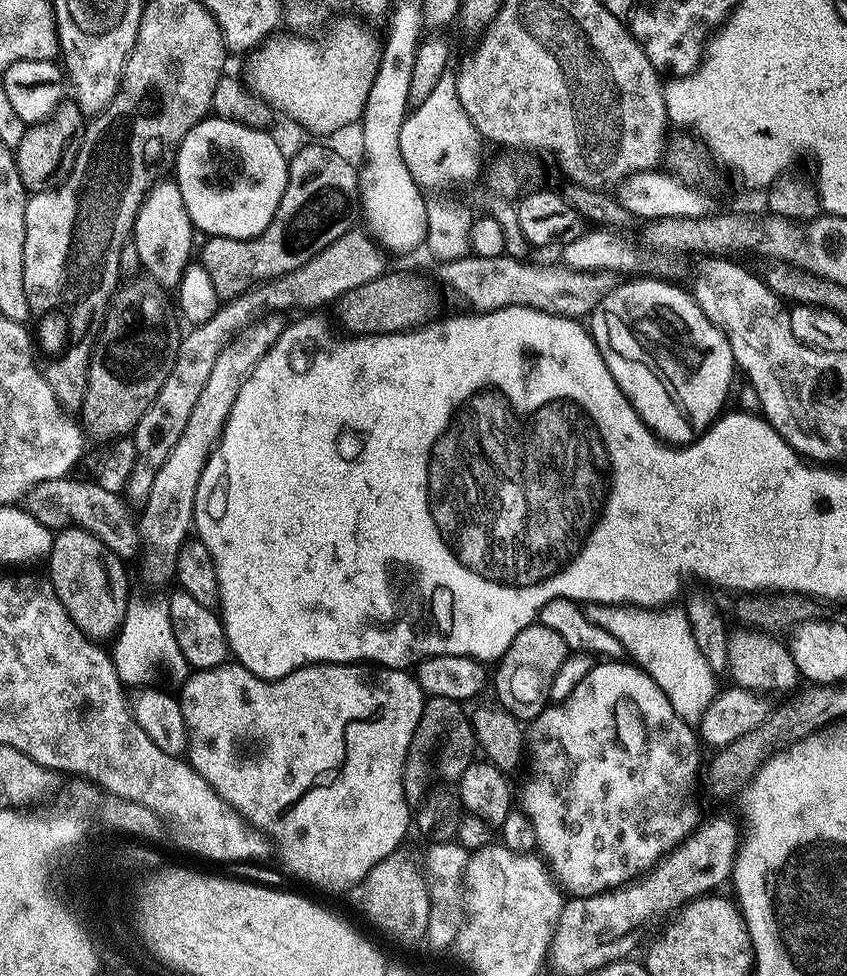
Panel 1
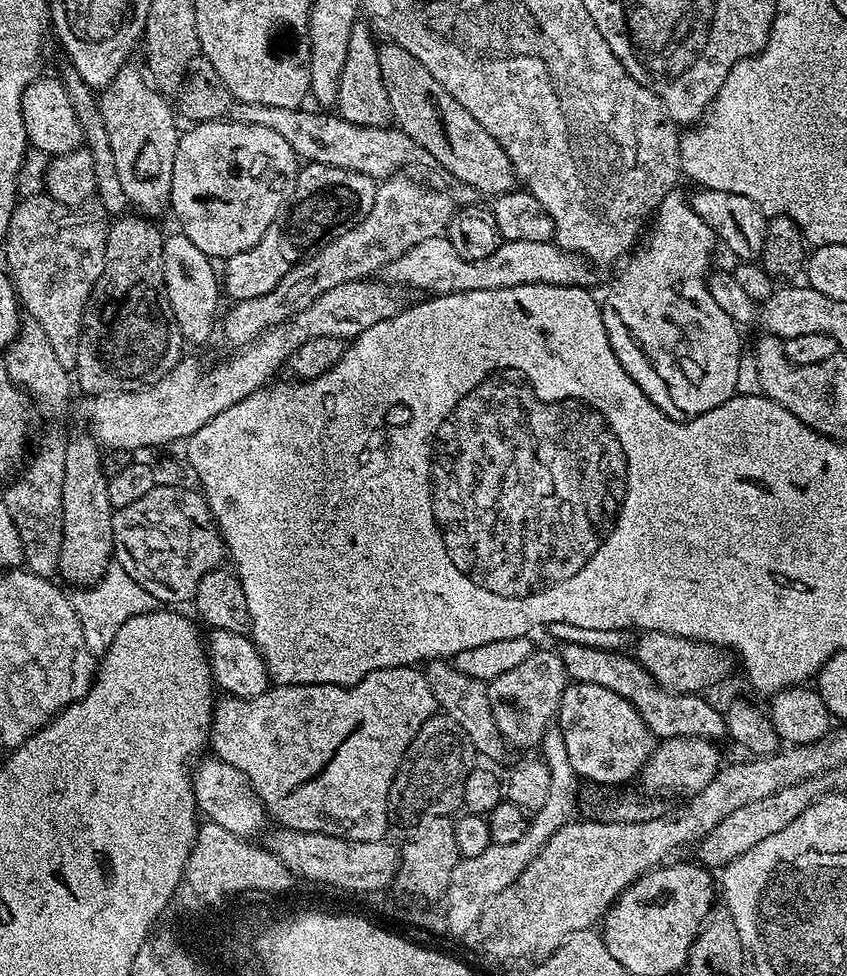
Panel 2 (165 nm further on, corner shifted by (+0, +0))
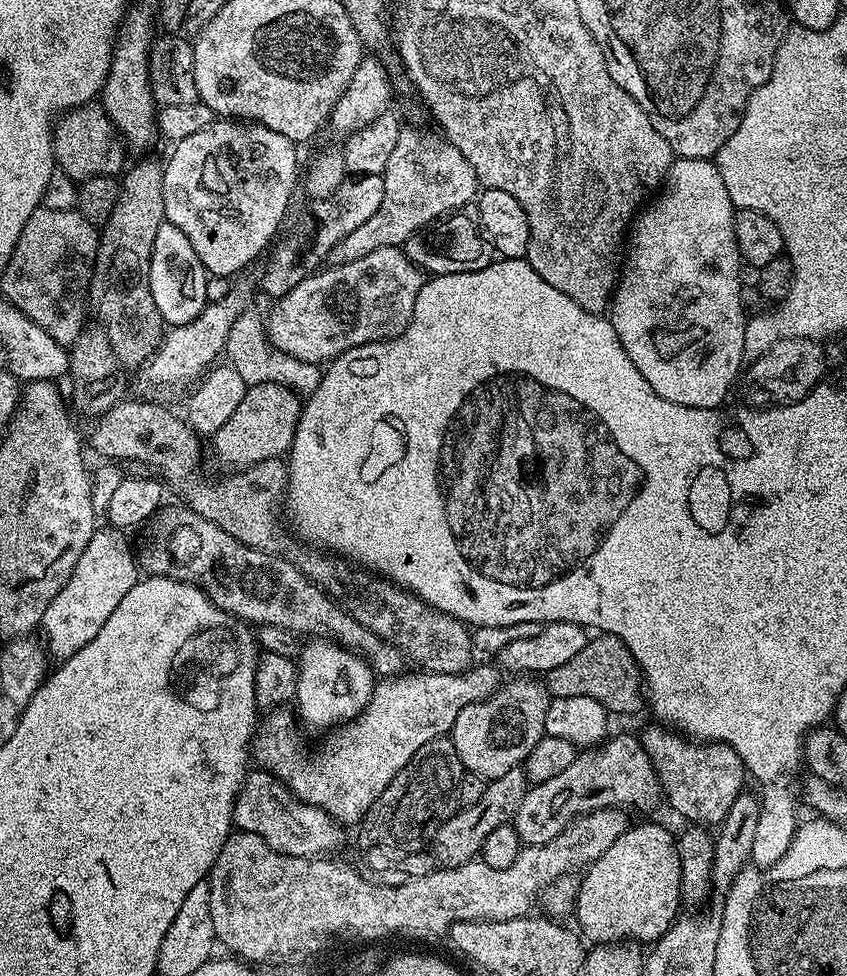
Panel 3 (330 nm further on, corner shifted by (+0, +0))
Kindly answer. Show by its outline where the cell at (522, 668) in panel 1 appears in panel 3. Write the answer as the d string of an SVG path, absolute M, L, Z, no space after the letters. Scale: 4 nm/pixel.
M512 678L505 683L488 700L476 702L466 706L458 718L454 718L454 726L450 733L450 739L454 750L458 750L458 758L462 762L465 772L478 774L486 782L502 778L510 770L521 767L534 746L538 745L546 733L546 710L550 703L548 689L543 683L535 684L532 678Z

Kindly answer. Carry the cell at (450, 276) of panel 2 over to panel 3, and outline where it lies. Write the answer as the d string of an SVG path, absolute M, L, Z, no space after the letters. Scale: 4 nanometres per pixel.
M399 247L374 250L374 254L358 258L358 262L334 264L317 270L298 282L298 286L294 286L290 294L279 297L273 303L276 305L273 306L272 313L268 312L266 316L267 341L282 354L293 356L304 363L324 366L351 348L379 340L391 340L394 336L401 336L411 321L414 302L425 279L425 273L417 265L410 263Z

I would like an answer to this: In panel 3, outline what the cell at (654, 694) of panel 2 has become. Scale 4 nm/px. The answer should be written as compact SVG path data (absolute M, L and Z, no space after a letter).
M648 730L640 736L643 749L659 776L665 801L668 800L671 808L693 825L704 828L719 827L744 790L742 786L744 780L746 781L746 769L741 756L727 744L697 744L679 733L665 733Z

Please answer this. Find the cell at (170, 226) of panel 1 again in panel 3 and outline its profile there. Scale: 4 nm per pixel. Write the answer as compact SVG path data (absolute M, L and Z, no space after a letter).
M133 7L131 11L127 13L126 19L118 33L118 39L114 45L114 49L112 51L112 65L110 66L110 70L108 71L108 76L104 80L104 87L100 89L99 99L102 101L102 107L105 114L110 118L110 122L115 126L119 139L121 141L124 140L129 144L132 148L148 148L151 146L155 140L158 140L158 129L156 126L156 113L158 111L158 105L156 100L152 96L152 87L150 86L150 74L148 73L148 57L152 55L152 46L154 43L154 35L152 36L152 20L154 24L154 16L147 12L144 8L136 8Z

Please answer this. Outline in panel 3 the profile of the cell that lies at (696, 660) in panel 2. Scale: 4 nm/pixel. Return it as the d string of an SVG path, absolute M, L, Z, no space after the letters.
M607 634L593 635L588 644L582 646L582 650L578 650L578 654L574 654L574 658L570 658L570 662L566 662L563 666L558 666L546 673L546 687L549 697L570 698L571 696L581 696L582 698L594 698L594 702L598 702L612 714L616 714L616 712L636 712L639 710L640 704L642 708L640 666L620 639Z

